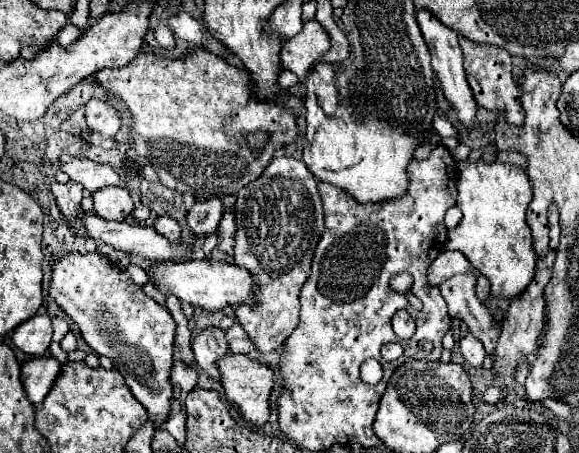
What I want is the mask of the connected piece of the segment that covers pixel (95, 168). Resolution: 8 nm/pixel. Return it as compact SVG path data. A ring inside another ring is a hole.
M63 155L61 171L67 173L73 183L83 185L91 193L109 185L125 185L109 165L101 165L89 159L77 159L71 155Z

